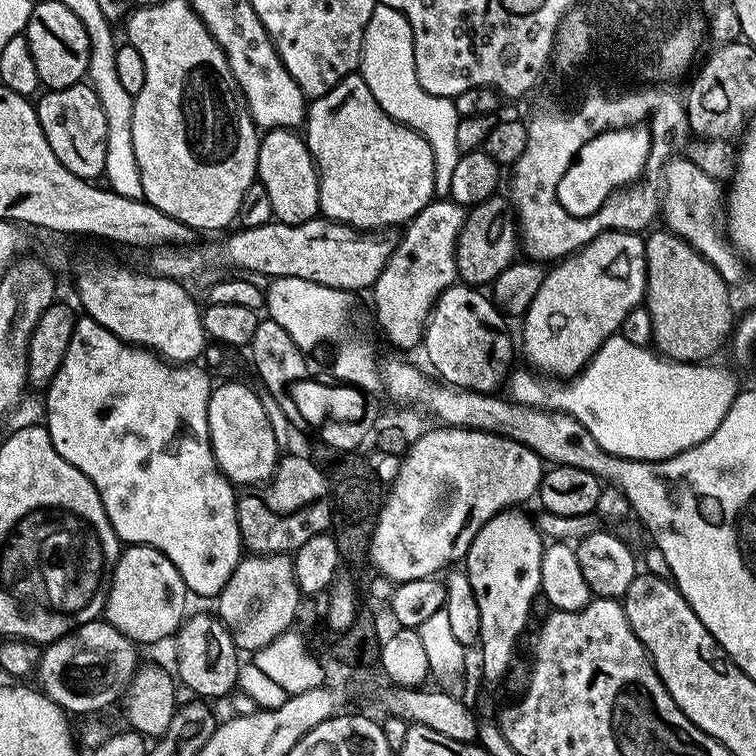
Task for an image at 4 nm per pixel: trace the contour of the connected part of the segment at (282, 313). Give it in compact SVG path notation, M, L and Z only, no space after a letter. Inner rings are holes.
M273 277L265 287L265 311L294 338L297 346L304 353L311 353L311 348L324 344L327 340L340 340L348 326L350 318L351 295L334 287L322 286L321 283L309 282L304 278ZM286 302L292 302L286 311Z

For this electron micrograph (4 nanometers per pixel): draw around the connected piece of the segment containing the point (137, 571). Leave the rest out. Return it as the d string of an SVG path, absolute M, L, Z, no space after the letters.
M130 544L121 551L114 566L102 616L114 630L126 634L133 644L156 644L179 632L189 611L188 600L190 593L186 582L182 582L182 574L178 574L174 562L170 562L166 554L145 544Z

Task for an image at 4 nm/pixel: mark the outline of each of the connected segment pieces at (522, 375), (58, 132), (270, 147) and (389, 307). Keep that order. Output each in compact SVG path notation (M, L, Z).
M619 334L612 336L596 351L580 375L571 377L570 382L546 382L543 375L517 367L506 381L507 395L518 404L531 408L547 408L553 412L565 412L574 417L590 434L603 452L621 456L627 460L668 460L691 448L697 448L726 418L732 403L736 401L742 385L732 372L715 368L712 362L684 363L670 360L657 354L651 347L626 342Z
M81 82L65 88L53 88L45 91L35 101L35 106L38 122L42 122L42 134L46 134L46 142L50 142L54 158L58 158L70 174L89 182L99 181L106 166L106 114L92 85Z
M269 128L260 137L257 181L266 186L273 217L282 224L301 224L320 216L320 174L310 154L307 139L291 128Z
M450 198L433 199L405 225L396 248L373 284L374 310L383 334L400 348L421 343L424 325L435 301L457 281L456 240L467 211Z

